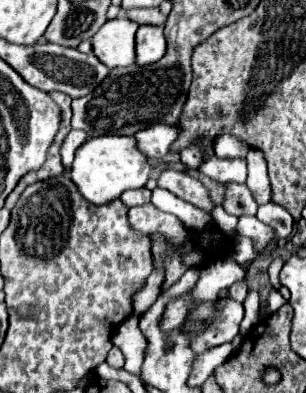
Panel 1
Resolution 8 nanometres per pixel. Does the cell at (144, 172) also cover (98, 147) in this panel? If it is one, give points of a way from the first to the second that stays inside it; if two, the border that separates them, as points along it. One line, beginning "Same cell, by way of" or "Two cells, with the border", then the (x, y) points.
Same cell, by way of (137, 180), (101, 145)

